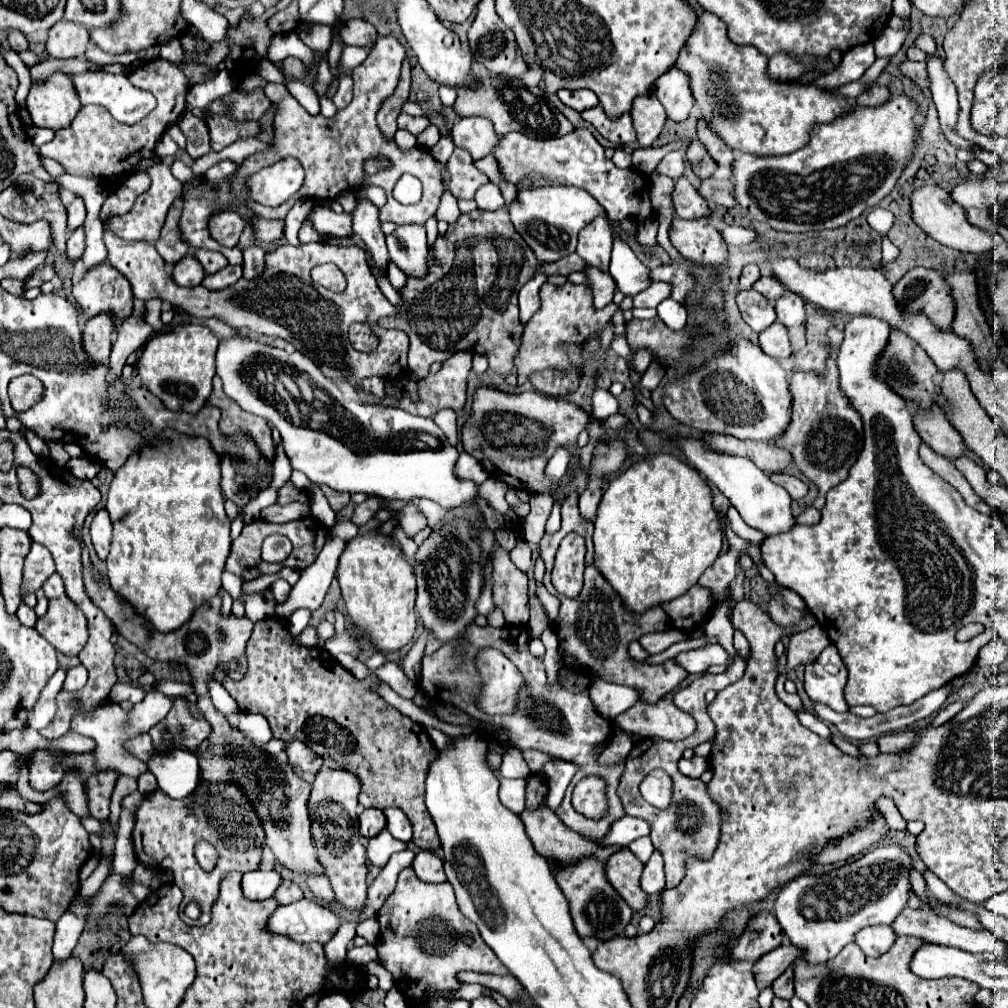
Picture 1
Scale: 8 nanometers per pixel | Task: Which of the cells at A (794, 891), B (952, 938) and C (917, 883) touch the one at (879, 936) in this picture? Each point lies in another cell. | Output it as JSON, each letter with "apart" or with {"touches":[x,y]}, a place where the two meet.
{"A":{"touches":[869,925]},"B":{"touches":[893,930]},"C":"apart"}

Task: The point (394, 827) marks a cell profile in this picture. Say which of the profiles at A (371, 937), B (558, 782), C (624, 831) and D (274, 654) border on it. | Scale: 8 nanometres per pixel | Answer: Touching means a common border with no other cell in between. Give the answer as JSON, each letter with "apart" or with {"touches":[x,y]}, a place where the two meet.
{"A":"apart","B":"apart","C":"apart","D":{"touches":[405,816]}}

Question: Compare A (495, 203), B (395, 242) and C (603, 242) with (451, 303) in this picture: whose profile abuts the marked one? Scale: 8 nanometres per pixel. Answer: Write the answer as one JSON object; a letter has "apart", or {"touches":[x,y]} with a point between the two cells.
{"A":{"touches":[490,210]},"B":{"touches":[428,270]},"C":{"touches":[581,258]}}

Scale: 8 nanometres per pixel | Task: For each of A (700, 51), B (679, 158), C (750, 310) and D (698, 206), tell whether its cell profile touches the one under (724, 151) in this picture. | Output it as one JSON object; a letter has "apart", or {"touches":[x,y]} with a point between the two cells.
{"A":{"touches":[717,134]},"B":"apart","C":"apart","D":"apart"}

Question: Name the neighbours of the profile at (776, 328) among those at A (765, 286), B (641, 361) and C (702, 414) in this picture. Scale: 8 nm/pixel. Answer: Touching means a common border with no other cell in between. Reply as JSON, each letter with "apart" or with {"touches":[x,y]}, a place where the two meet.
{"A":"apart","B":"apart","C":{"touches":[767,354]}}

